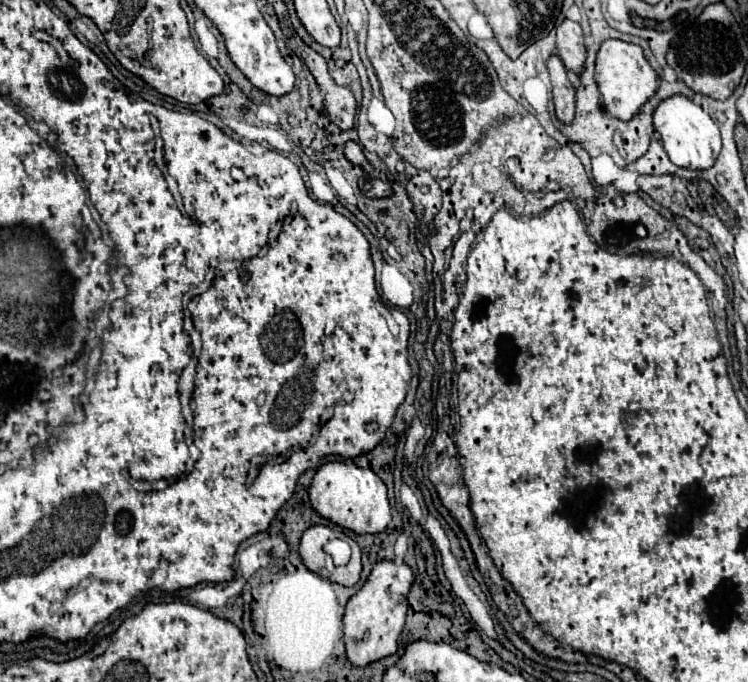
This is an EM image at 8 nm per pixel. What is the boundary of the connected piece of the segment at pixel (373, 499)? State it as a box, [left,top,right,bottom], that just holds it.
[308,462,392,534]

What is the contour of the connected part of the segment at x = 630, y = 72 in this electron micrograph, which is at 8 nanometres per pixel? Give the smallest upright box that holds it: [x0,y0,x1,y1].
[596,40,660,122]

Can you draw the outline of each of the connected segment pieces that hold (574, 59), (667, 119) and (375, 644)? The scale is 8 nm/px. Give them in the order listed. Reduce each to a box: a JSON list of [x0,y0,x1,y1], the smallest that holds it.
[[556,20,586,74],[654,94,722,170],[344,562,414,666]]

